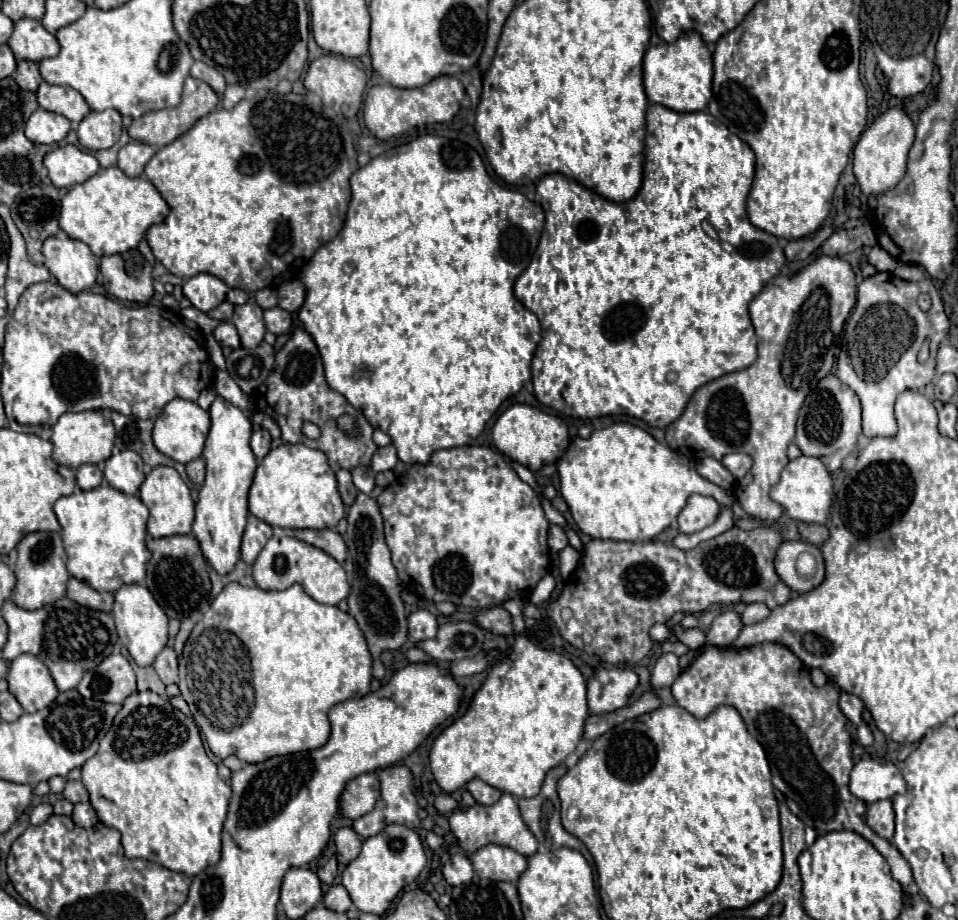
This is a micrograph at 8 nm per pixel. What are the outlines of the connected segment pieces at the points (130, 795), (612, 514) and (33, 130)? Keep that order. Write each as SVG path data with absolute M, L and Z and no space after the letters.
M136 692L124 700L112 728L100 740L96 756L82 766L82 782L98 820L122 834L126 856L144 858L186 876L196 876L220 860L220 836L232 788L218 776L216 764L208 758L196 722L158 694Z
M622 422L592 432L588 440L574 438L566 456L558 462L558 474L560 474L560 492L570 508L570 514L578 530L598 540L626 540L626 542L654 540L662 530L666 530L676 520L676 516L686 506L692 494L712 496L722 506L728 506L735 501L732 493L728 494L724 488L714 488L714 484L702 480L690 458L656 442L646 430Z
M38 108L26 122L26 138L34 144L54 144L64 140L70 128L68 118Z

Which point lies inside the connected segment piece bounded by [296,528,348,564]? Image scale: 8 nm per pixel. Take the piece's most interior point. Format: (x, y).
(330, 541)

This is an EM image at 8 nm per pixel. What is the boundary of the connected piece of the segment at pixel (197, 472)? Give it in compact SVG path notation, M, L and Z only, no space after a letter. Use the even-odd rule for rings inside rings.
M196 458L192 462L186 464L186 474L194 484L202 484L204 482L204 460Z

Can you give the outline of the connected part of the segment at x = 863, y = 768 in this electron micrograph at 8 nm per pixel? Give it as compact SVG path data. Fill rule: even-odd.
M860 760L850 772L850 792L866 804L906 792L906 782L892 762Z

